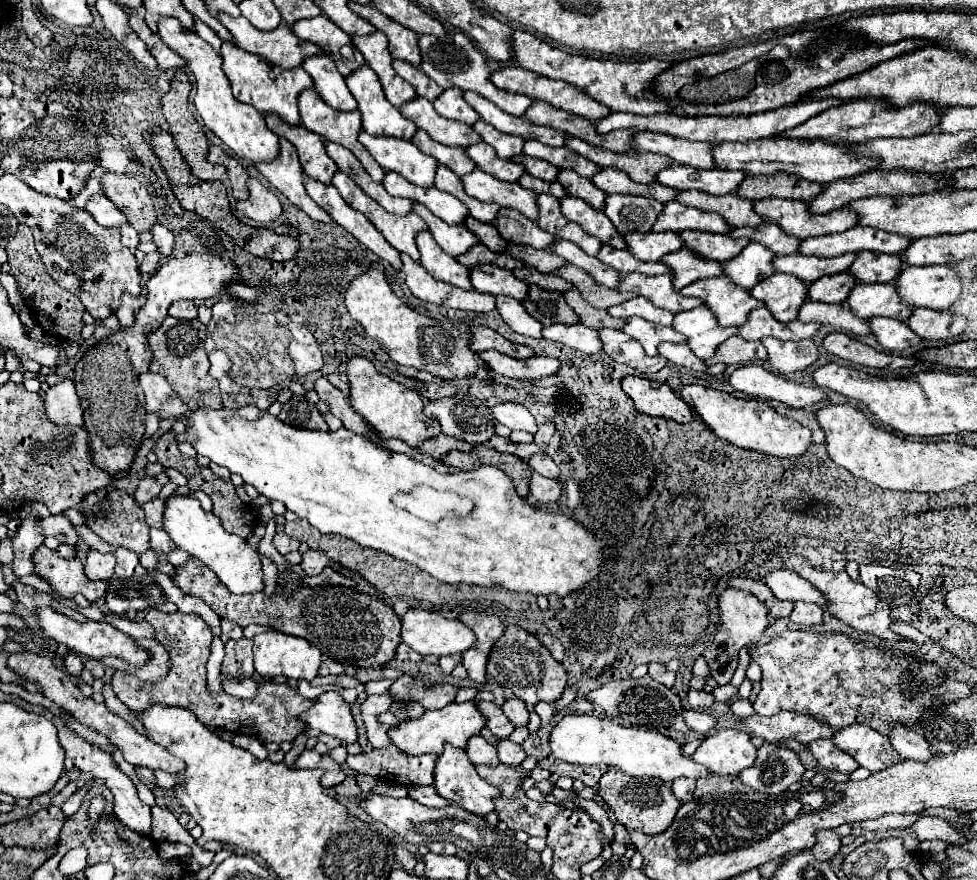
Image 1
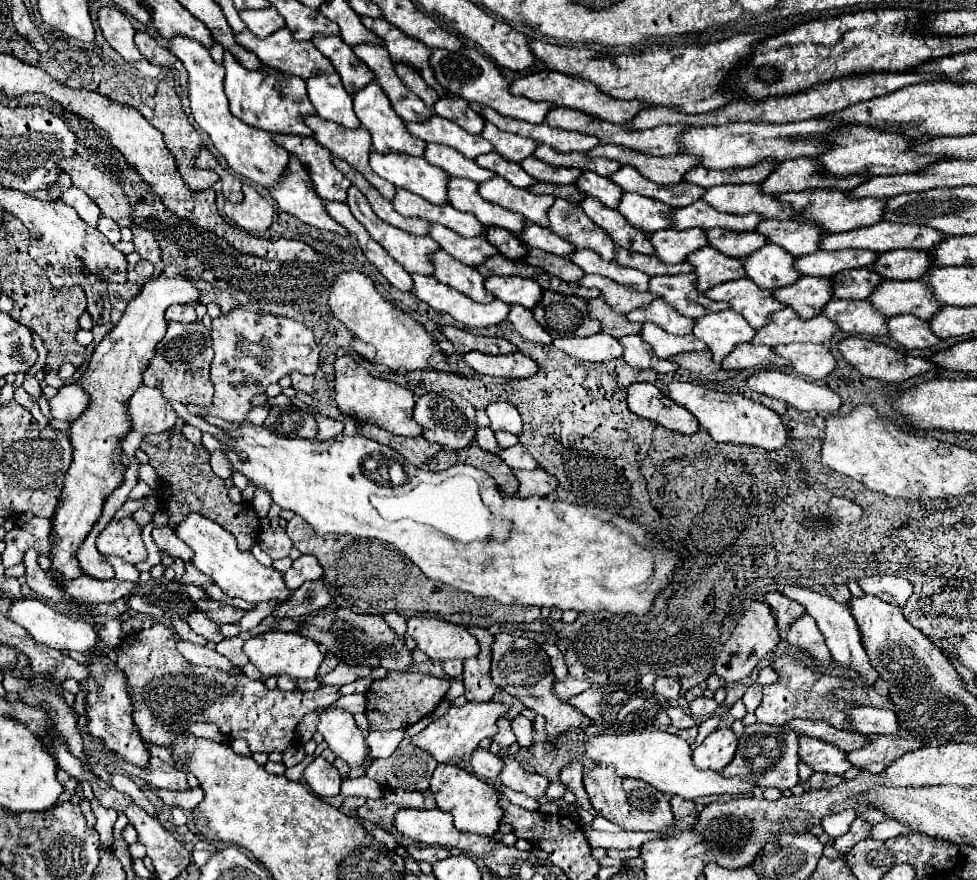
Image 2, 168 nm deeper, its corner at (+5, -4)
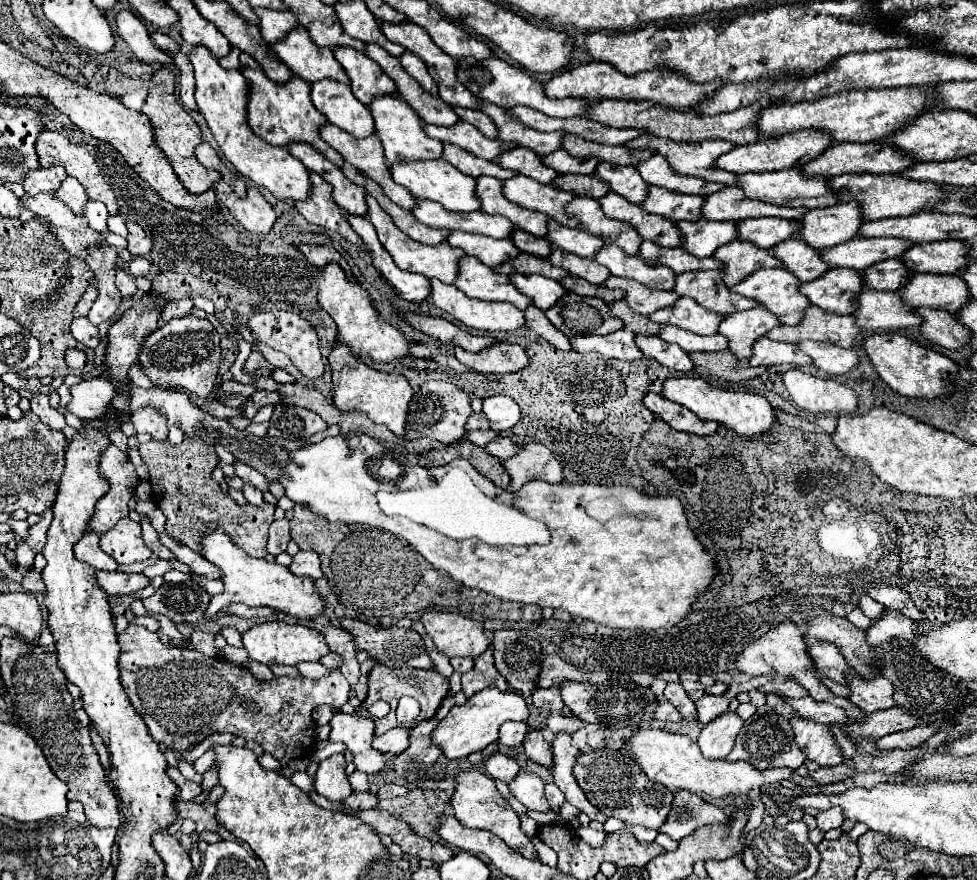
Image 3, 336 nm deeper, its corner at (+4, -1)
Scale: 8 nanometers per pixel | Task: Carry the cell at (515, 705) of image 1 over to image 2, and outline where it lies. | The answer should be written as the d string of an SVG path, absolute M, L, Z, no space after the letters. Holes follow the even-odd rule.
M518 714L512 720L512 732L516 734L520 746L524 746L524 748L532 746L532 742L534 742L532 740L532 720L528 720L524 714Z

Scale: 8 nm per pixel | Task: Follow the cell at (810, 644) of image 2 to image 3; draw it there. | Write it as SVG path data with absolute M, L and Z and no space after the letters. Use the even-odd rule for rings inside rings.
M815 643L809 645L809 655L815 663L815 669L823 677L829 677L831 681L841 685L847 683L847 661L841 655L839 647L835 647L833 643Z

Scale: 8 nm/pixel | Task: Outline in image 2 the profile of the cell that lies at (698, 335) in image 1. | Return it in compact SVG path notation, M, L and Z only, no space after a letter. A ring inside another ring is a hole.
M734 310L714 312L696 318L692 328L694 338L702 340L708 346L716 362L722 362L730 348L734 348L736 344L750 342L754 338L754 332L756 330L750 328L750 324Z

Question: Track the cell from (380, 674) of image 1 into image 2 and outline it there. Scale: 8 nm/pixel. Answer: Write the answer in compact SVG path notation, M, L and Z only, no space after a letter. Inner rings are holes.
M338 664L334 672L330 672L326 676L318 676L318 680L322 684L330 684L330 686L344 686L344 684L350 684L350 682L364 678L364 676L370 676L370 668L356 668L356 666Z

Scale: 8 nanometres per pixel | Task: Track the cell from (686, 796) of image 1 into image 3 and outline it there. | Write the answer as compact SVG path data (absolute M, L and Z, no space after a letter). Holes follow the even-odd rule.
M679 791L673 799L671 813L669 813L667 821L659 827L659 831L667 833L671 839L679 841L703 825L729 823L729 821L731 821L731 817L723 809L705 803L695 793Z

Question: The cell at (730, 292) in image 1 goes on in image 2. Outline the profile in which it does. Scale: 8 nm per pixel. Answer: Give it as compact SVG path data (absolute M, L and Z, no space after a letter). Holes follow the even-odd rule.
M738 278L726 284L716 284L714 288L704 292L710 300L724 300L730 304L730 310L742 314L748 324L758 330L768 322L768 316L776 310L782 310L784 304L772 298L768 290L760 290L752 280Z

